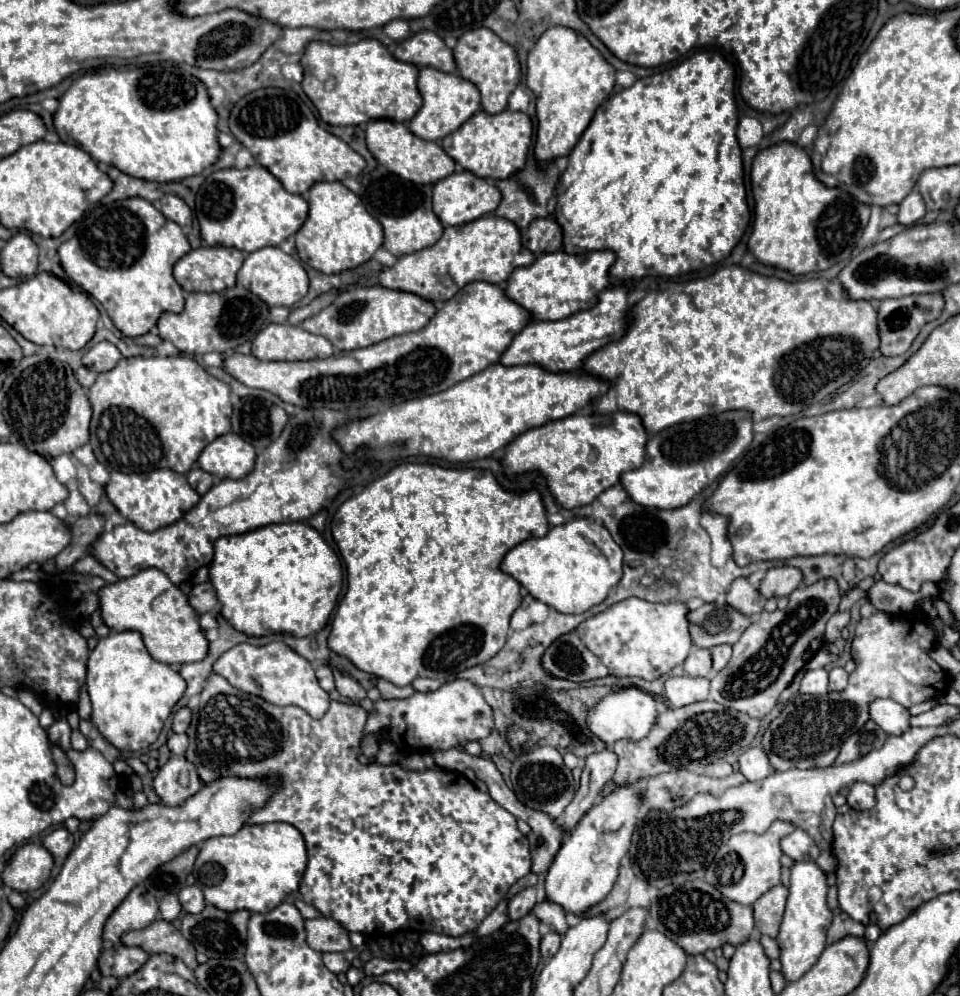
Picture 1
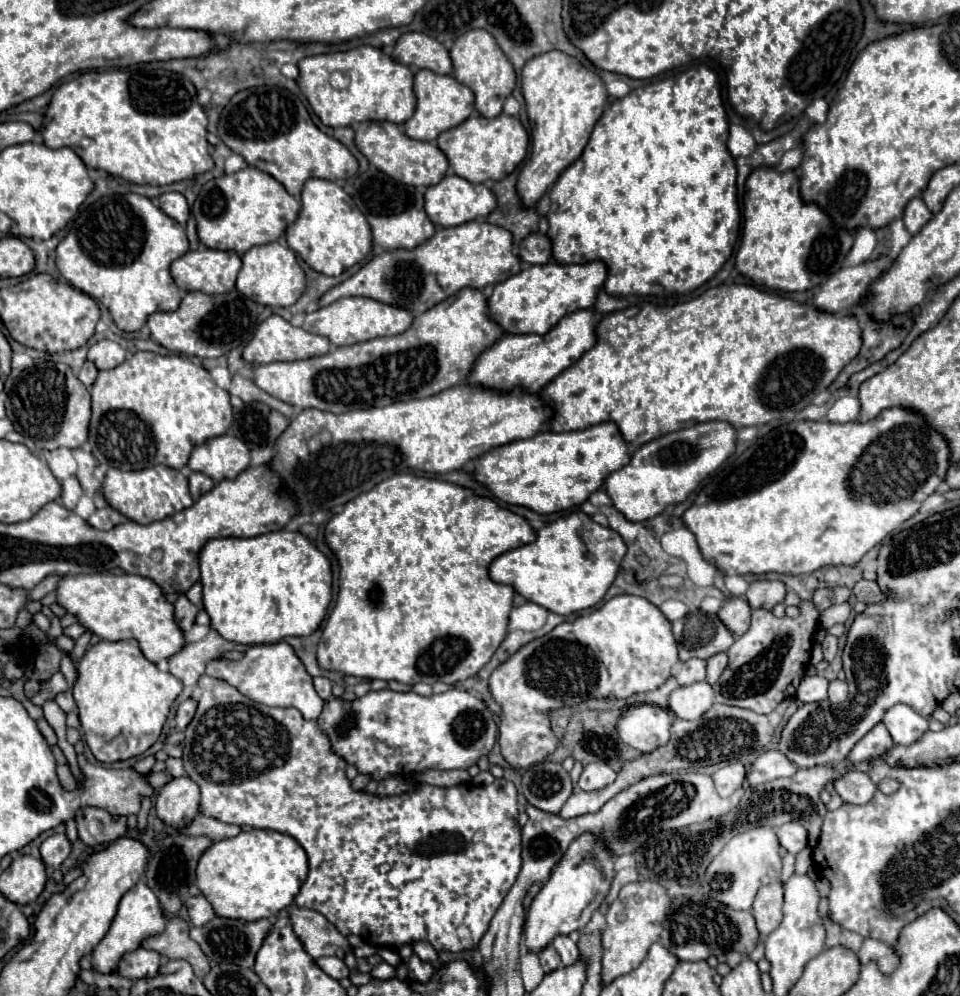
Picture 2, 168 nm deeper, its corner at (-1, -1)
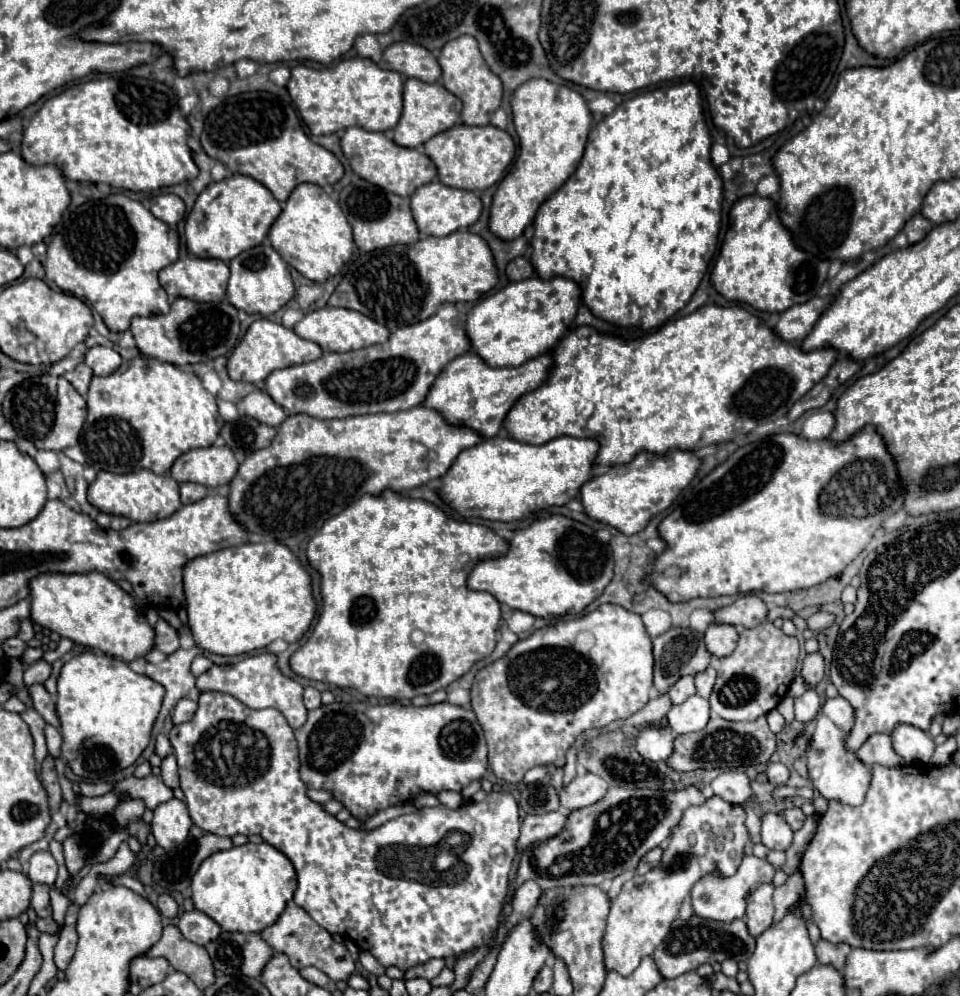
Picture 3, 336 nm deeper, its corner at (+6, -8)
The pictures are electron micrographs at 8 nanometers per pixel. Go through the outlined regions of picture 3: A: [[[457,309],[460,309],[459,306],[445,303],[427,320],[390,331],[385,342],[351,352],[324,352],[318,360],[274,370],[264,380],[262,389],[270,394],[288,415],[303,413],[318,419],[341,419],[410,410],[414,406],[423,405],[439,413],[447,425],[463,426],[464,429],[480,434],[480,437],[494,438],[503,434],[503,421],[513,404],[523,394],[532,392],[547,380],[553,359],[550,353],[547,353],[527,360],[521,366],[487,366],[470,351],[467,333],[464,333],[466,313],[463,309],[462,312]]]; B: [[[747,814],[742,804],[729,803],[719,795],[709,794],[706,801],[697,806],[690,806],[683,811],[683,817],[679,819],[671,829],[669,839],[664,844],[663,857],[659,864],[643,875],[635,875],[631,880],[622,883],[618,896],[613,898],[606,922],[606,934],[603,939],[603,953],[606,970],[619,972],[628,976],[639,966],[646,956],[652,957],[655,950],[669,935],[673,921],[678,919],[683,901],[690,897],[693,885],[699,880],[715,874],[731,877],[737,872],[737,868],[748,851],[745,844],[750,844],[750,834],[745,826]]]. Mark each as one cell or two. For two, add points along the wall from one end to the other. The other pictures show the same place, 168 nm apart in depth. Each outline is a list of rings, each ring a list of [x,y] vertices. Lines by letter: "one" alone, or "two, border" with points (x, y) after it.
A: two, border (470, 351), (451, 359), (438, 372), (422, 399), (422, 404)
B: one

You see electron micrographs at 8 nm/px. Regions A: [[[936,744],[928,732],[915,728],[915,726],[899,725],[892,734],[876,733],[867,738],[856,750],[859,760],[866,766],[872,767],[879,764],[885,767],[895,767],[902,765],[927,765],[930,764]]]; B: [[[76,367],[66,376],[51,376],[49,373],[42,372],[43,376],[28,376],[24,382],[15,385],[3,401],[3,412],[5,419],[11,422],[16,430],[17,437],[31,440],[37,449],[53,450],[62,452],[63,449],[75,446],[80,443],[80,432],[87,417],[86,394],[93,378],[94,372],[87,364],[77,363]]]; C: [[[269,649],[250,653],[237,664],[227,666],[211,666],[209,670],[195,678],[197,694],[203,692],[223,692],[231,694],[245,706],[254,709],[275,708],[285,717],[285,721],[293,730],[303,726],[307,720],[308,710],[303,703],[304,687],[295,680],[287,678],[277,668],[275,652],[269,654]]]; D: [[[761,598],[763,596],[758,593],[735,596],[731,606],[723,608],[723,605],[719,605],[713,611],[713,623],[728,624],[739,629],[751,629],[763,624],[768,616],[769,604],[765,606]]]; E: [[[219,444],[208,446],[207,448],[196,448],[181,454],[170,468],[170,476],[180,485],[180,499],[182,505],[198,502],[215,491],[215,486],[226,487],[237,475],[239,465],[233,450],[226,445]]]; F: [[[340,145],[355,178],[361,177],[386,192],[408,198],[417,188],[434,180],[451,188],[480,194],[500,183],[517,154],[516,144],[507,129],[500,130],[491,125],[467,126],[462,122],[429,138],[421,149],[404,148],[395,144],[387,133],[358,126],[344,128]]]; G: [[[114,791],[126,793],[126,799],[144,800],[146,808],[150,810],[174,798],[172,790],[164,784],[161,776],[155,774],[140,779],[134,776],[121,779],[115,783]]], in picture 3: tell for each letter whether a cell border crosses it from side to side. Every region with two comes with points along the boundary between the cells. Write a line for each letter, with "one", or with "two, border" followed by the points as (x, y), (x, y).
A: two, border (890, 734), (892, 748), (903, 760), (904, 764)
B: two, border (65, 376), (74, 387), (85, 397)
C: one
D: one
E: two, border (179, 484), (185, 481), (192, 481), (212, 490)
F: two, border (420, 150), (436, 167), (437, 179)
G: one

